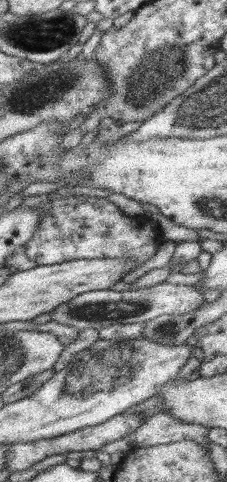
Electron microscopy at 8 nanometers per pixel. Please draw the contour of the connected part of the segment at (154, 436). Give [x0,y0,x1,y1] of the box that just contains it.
[131,412,209,449]

